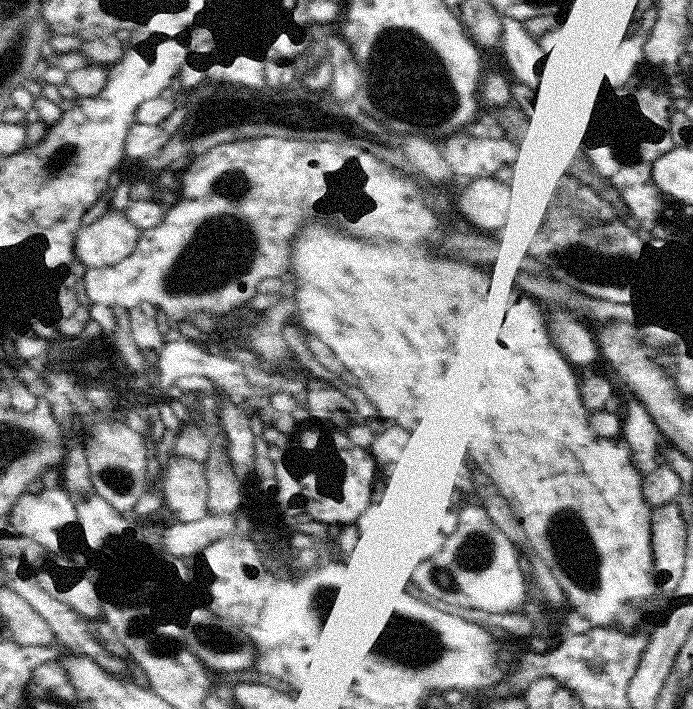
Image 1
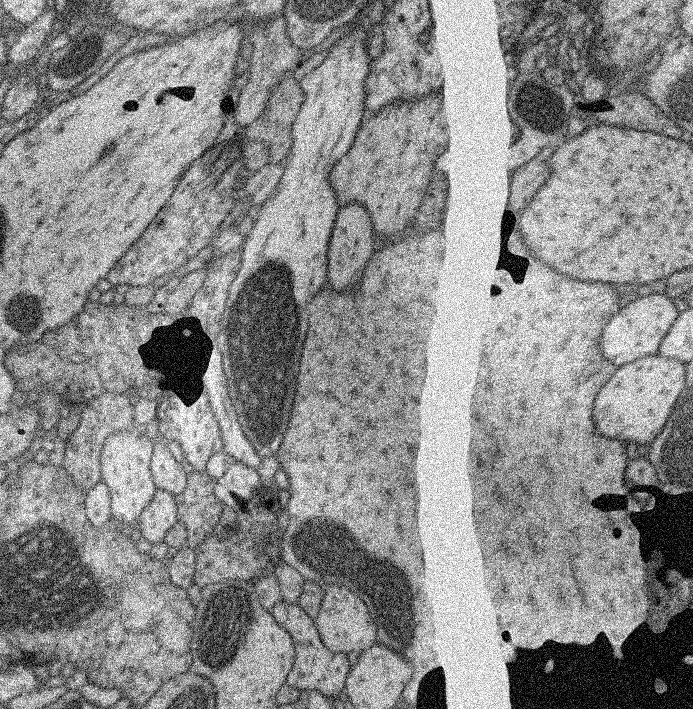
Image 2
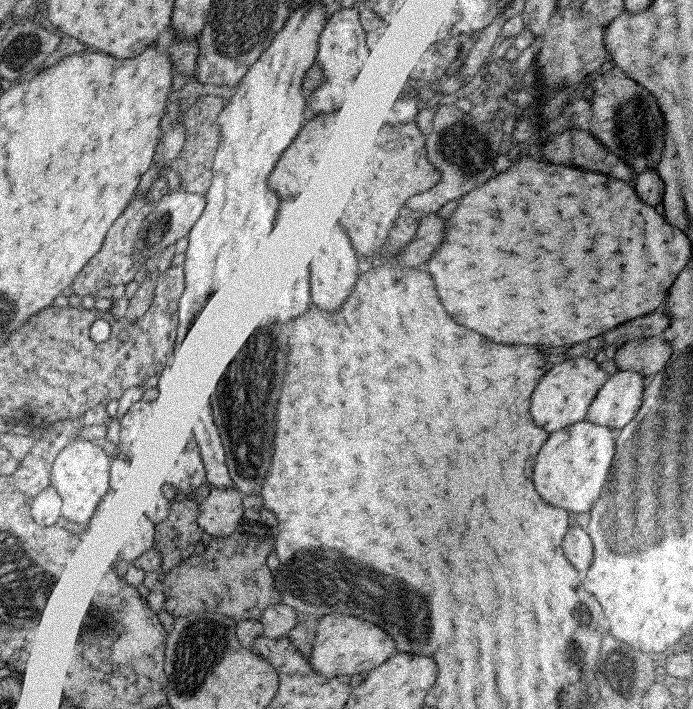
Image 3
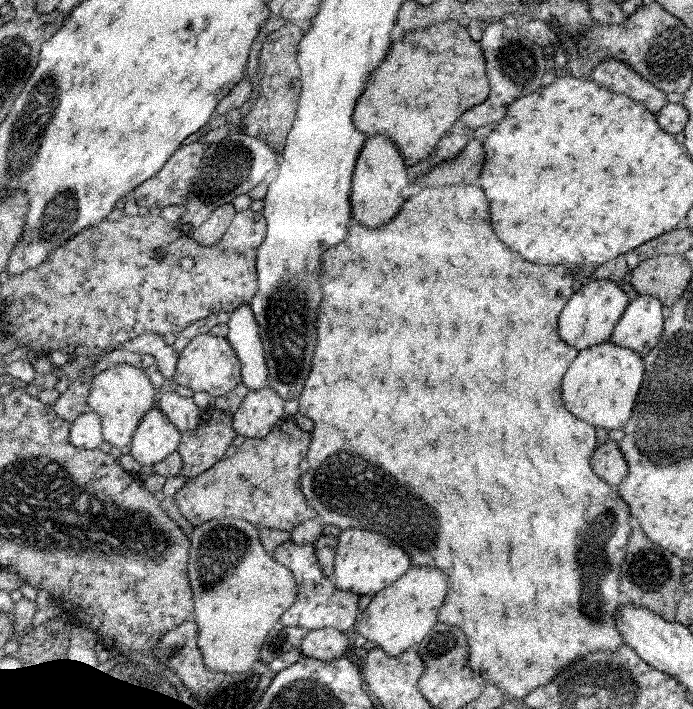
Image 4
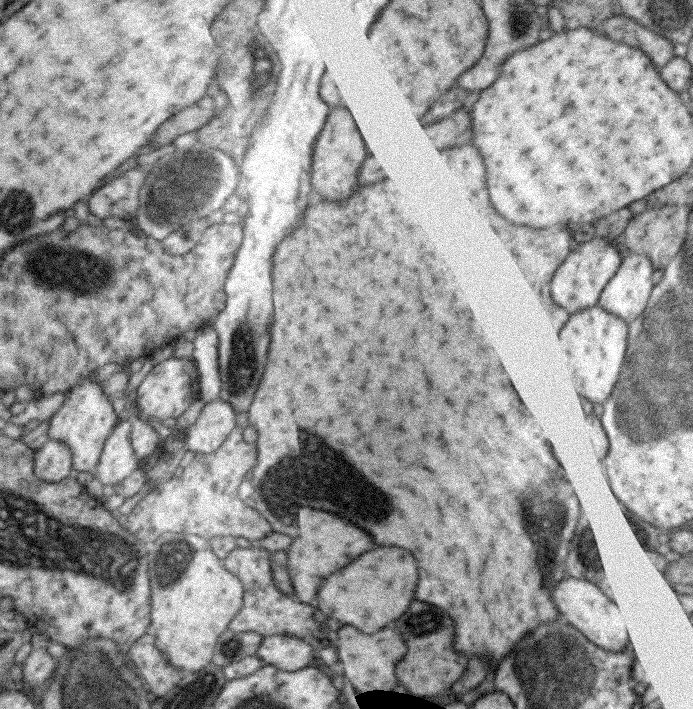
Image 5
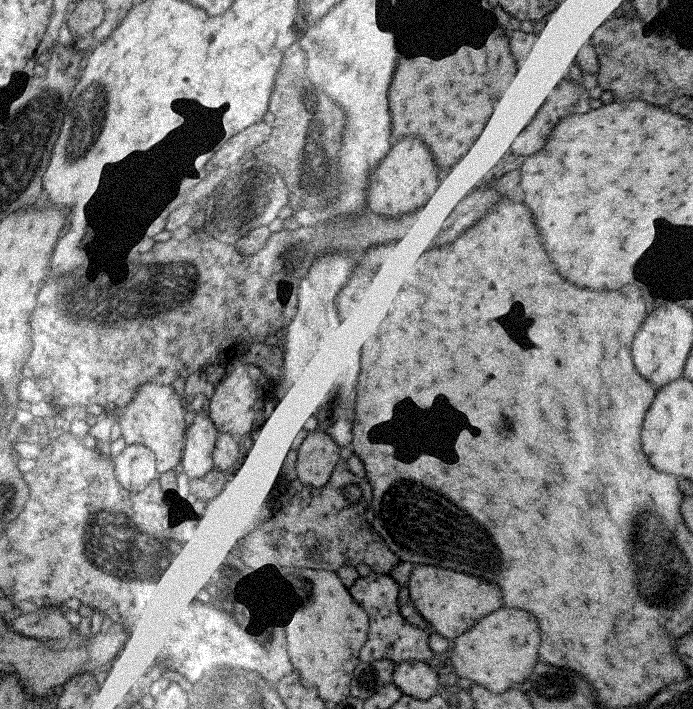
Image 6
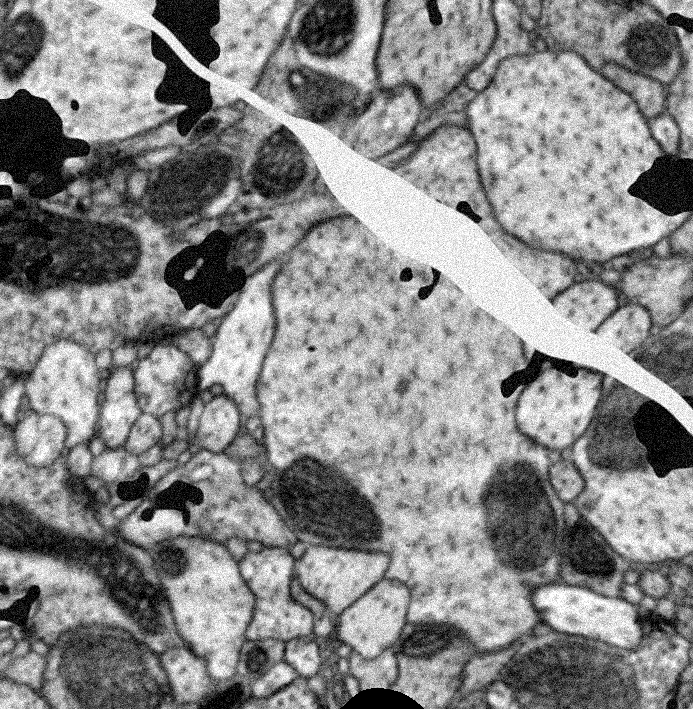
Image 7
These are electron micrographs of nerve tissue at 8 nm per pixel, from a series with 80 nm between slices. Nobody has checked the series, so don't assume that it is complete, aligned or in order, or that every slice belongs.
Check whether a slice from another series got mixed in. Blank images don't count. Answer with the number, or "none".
1

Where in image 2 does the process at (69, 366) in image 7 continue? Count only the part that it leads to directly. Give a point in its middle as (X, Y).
(125, 468)

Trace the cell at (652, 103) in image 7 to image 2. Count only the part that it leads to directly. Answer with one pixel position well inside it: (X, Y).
(634, 111)

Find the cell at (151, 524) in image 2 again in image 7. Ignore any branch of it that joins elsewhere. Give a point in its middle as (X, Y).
(118, 409)

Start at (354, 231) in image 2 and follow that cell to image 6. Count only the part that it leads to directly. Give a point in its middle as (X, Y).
(406, 179)

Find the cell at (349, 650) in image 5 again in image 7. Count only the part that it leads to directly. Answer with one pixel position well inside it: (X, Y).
(375, 679)

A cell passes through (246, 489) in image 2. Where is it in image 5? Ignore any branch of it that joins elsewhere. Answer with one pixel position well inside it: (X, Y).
(212, 426)

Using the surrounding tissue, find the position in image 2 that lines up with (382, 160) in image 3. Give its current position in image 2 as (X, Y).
(412, 117)

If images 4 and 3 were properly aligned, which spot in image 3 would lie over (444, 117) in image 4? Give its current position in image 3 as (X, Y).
(389, 198)

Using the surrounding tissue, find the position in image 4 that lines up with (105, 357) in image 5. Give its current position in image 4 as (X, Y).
(134, 335)

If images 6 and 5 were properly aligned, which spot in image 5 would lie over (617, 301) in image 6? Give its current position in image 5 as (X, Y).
(542, 238)

